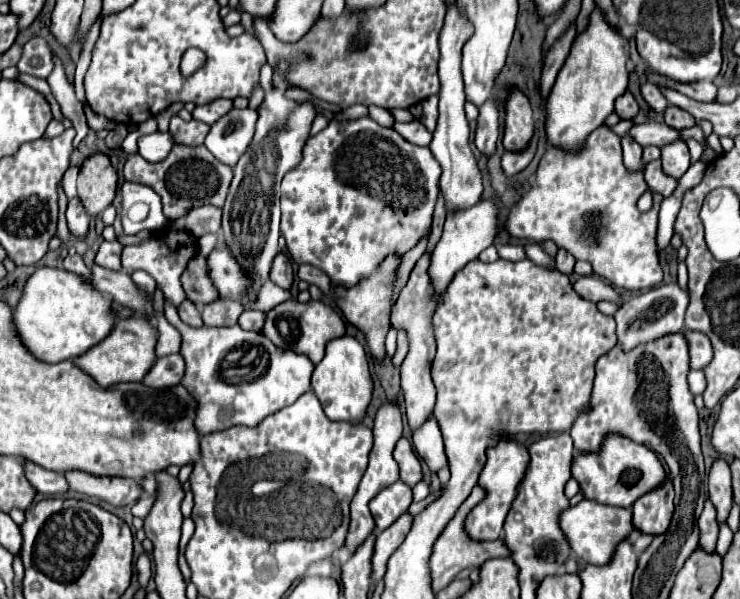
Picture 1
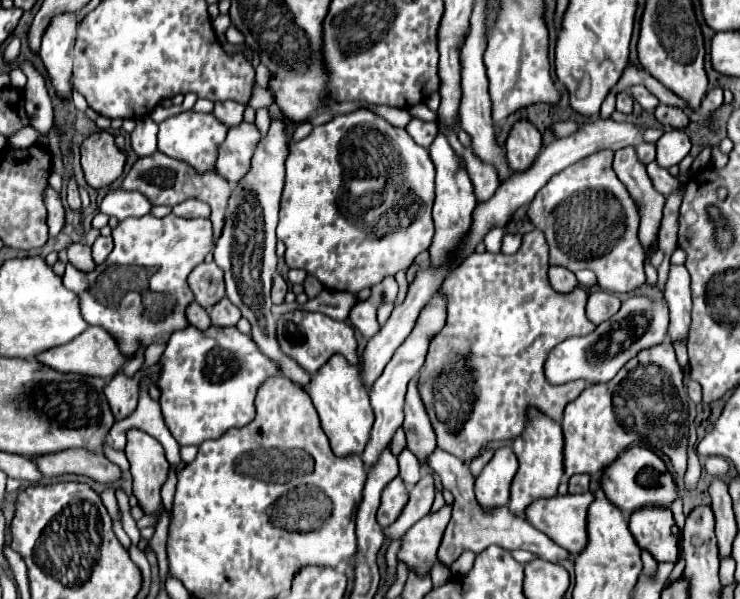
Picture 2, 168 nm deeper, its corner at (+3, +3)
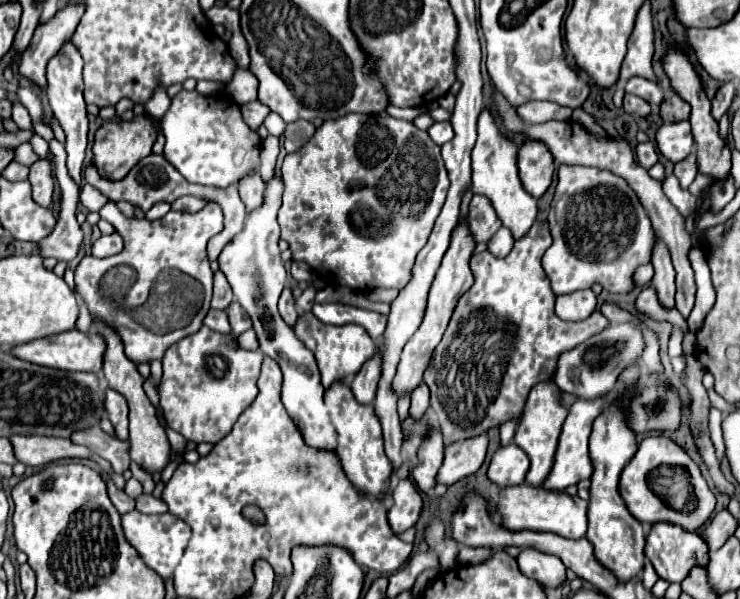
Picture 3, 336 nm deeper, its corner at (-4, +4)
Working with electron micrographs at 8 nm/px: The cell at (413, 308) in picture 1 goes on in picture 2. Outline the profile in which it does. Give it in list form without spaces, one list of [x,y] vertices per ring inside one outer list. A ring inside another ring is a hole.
[[[415,376],[407,388],[405,410],[403,410],[405,412],[403,430],[407,434],[407,448],[419,458],[421,464],[425,464],[427,456],[435,450],[435,432],[431,428],[425,406],[421,404],[417,382],[419,382],[419,378]]]

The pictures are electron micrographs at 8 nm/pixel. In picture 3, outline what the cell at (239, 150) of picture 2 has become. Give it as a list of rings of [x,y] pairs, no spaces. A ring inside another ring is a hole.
[[[252,173],[248,177],[244,177],[240,183],[238,183],[238,191],[240,191],[240,197],[246,205],[246,211],[254,211],[260,207],[262,199],[264,199],[264,181],[260,179],[260,173]]]

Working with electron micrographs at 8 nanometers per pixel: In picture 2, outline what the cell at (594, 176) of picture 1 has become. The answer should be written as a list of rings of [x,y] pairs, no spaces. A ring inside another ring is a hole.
[[[613,152],[589,154],[585,160],[579,160],[577,164],[555,174],[529,204],[527,218],[545,234],[549,242],[551,264],[561,264],[571,272],[589,268],[595,272],[601,290],[615,294],[629,294],[647,282],[643,272],[645,250],[641,248],[641,240],[637,236],[637,224],[641,222],[641,216],[637,216],[637,204],[633,204],[633,196],[629,196],[629,190],[613,172]]]

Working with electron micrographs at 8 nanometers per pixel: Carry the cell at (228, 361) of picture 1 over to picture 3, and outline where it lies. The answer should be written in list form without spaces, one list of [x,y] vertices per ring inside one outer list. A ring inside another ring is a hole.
[[[206,325],[172,347],[162,357],[160,407],[166,423],[196,443],[218,443],[224,439],[240,413],[256,399],[256,379],[264,355],[240,349],[232,335],[214,333]]]

